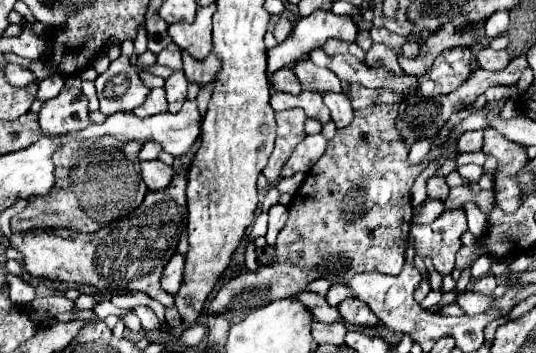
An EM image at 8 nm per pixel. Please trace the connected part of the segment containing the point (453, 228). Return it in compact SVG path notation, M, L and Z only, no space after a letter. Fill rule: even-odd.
M463 209L443 211L429 225L411 225L411 237L419 255L433 257L433 267L441 275L449 275L455 265L455 253L461 247L461 235L467 231Z

